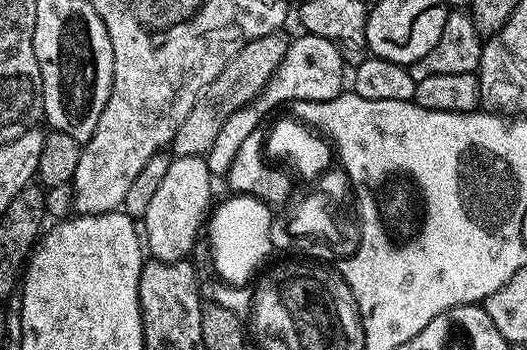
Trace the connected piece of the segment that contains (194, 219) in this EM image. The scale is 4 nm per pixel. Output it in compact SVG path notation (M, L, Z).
M177 156L171 159L164 179L142 217L144 242L153 259L174 263L193 251L211 207L212 183L214 177L208 170L205 157Z

